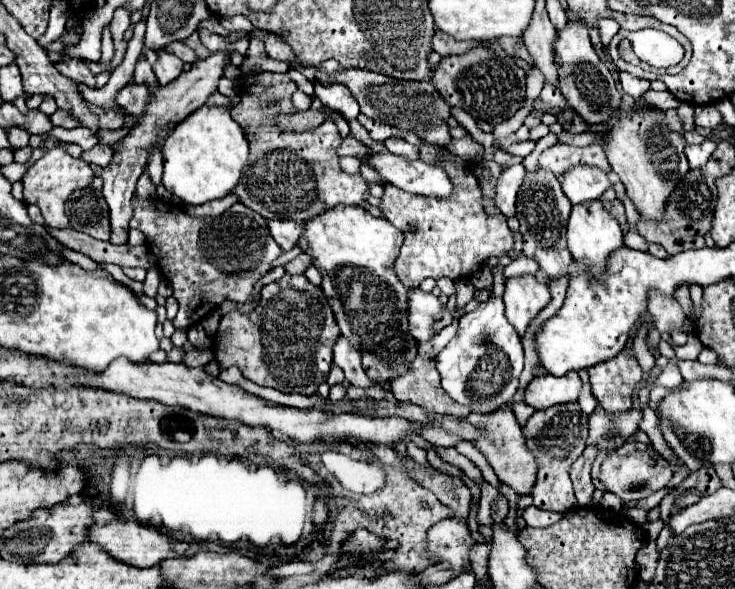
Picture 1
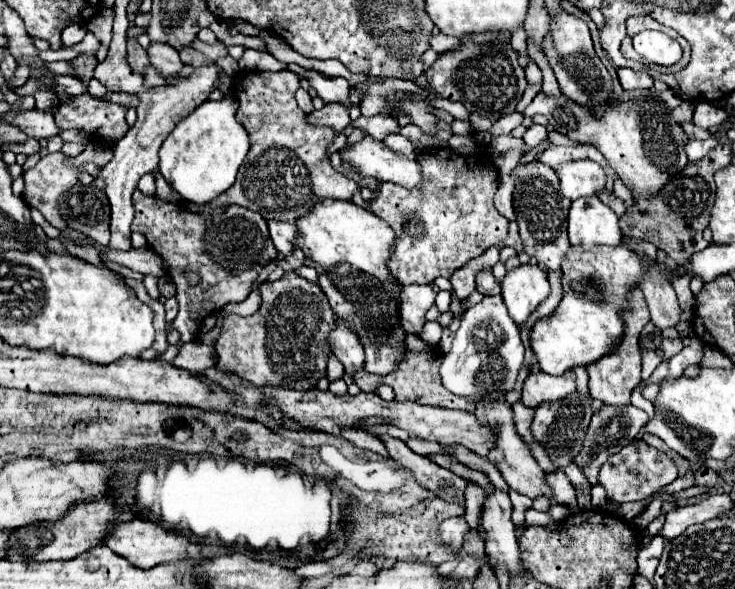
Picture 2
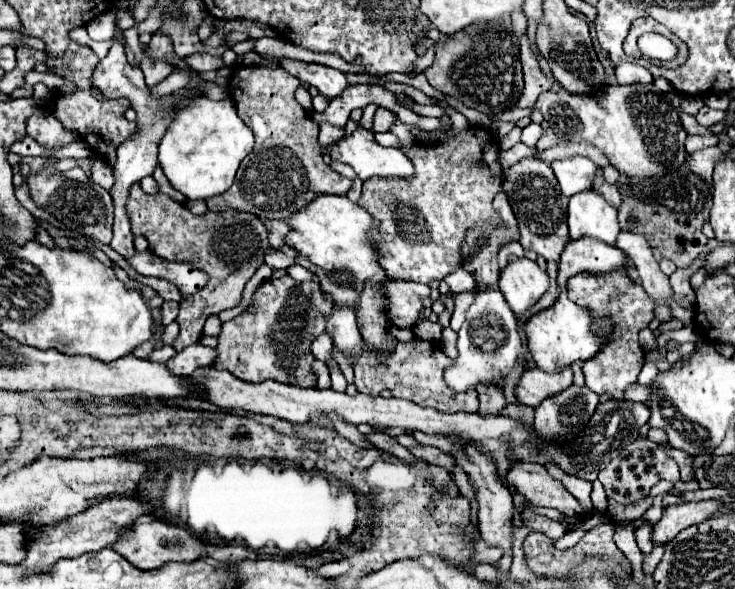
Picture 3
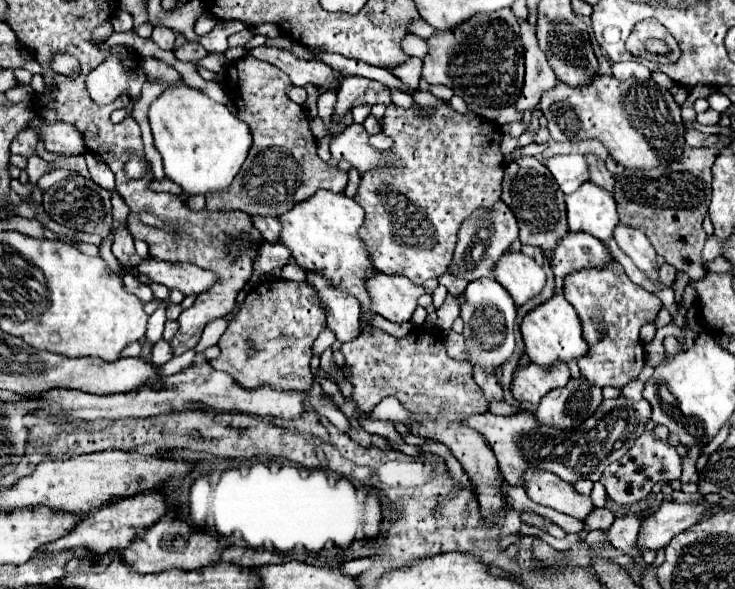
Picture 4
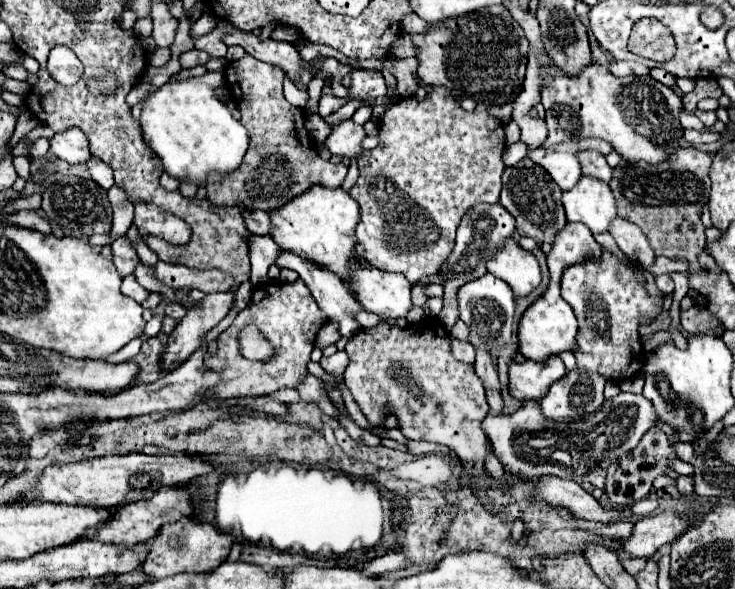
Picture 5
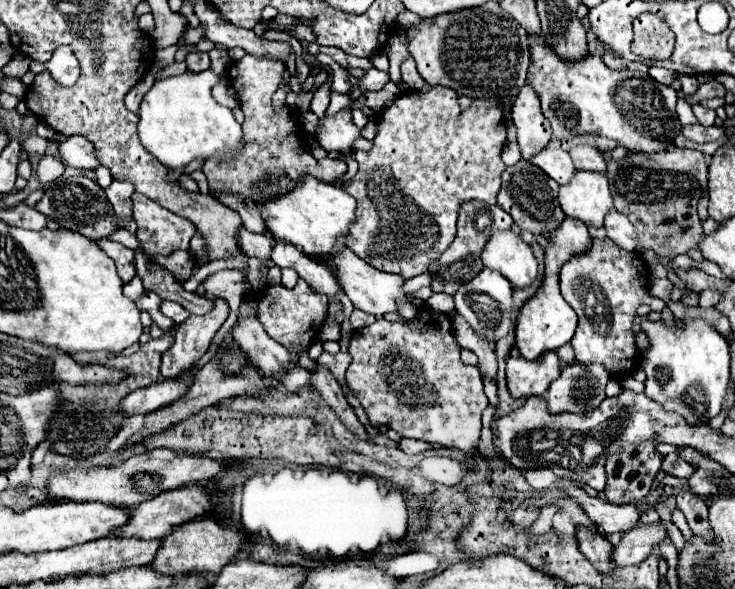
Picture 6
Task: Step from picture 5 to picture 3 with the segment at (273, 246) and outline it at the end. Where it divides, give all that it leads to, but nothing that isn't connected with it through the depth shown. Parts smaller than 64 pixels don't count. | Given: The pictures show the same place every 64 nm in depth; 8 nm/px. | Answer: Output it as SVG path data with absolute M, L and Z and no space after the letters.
M290 246L284 248L270 248L268 256L264 256L264 264L270 268L288 268L292 264L296 264L298 252L294 252Z

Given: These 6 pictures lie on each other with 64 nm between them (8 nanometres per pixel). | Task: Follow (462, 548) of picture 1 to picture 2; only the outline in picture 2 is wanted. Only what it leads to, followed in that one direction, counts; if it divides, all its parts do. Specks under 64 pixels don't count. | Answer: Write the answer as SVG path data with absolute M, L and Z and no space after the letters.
M448 518L448 520L442 522L440 530L442 530L442 540L446 544L450 544L452 548L460 550L462 542L464 542L464 536L468 532L468 524L466 524L464 518Z

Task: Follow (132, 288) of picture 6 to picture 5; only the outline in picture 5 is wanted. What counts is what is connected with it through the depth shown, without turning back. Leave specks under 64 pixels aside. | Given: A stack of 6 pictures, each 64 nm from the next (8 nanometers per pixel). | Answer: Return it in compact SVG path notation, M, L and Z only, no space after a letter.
M128 276L128 278L124 278L124 282L122 282L122 294L134 298L136 302L144 302L150 292L148 292L146 288L142 288L134 276Z

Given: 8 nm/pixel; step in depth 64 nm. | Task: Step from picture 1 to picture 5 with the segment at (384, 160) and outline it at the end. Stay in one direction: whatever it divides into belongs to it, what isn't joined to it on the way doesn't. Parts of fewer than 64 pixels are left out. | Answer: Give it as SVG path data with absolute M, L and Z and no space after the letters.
M342 120L332 126L330 136L324 140L324 146L334 156L346 156L346 158L358 158L364 150L360 148L360 142L364 140L364 128L354 124L352 120Z

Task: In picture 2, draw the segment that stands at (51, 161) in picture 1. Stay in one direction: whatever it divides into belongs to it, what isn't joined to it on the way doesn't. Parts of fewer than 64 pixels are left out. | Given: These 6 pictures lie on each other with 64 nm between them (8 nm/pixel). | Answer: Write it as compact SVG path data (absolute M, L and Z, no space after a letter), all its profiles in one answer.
M44 154L40 162L24 172L24 200L28 206L42 212L42 216L56 228L64 230L66 222L60 218L56 200L78 182L80 166L66 166L64 154Z

